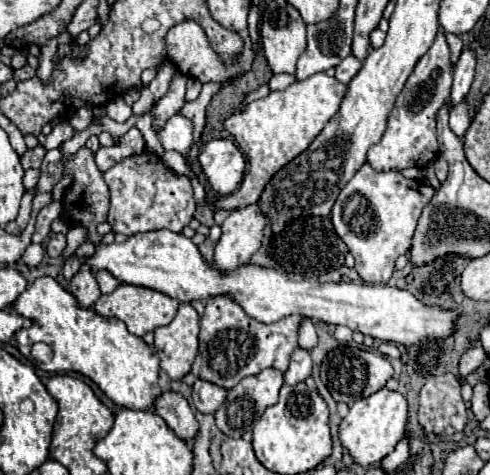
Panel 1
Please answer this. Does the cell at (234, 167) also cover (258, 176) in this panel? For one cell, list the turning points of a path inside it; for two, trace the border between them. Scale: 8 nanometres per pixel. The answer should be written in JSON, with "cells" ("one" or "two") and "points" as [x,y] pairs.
{"cells":"two","points":[[216,196],[233,194],[234,190],[242,183],[243,175],[248,168],[245,156],[238,150],[235,142]]}

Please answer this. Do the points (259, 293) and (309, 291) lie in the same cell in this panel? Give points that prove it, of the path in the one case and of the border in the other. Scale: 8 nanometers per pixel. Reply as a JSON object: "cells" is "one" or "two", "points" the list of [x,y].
{"cells":"one","points":[[284,288]]}

